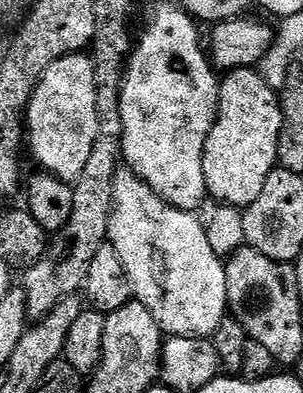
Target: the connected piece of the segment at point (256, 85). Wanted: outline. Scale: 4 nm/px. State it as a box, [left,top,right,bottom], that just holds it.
[203,67,282,208]

